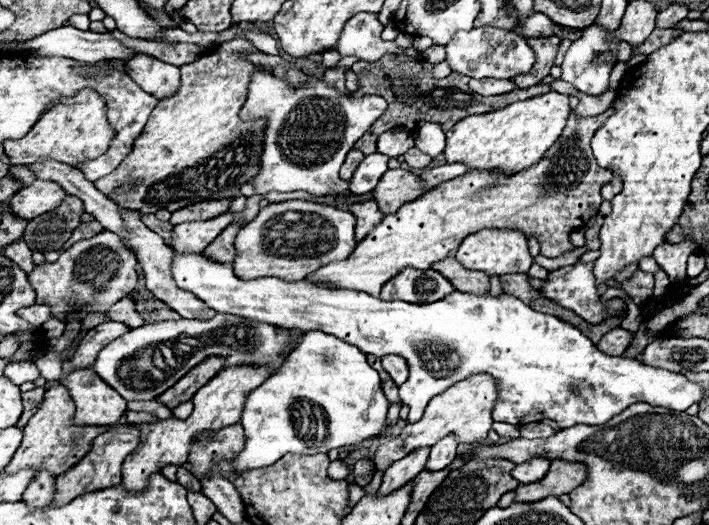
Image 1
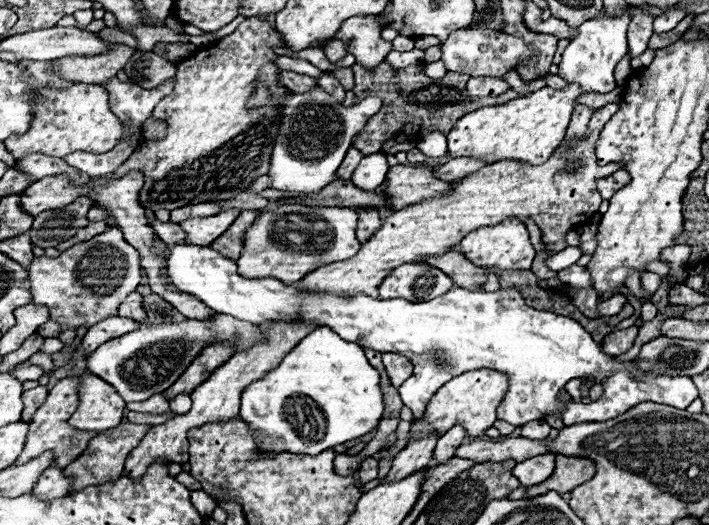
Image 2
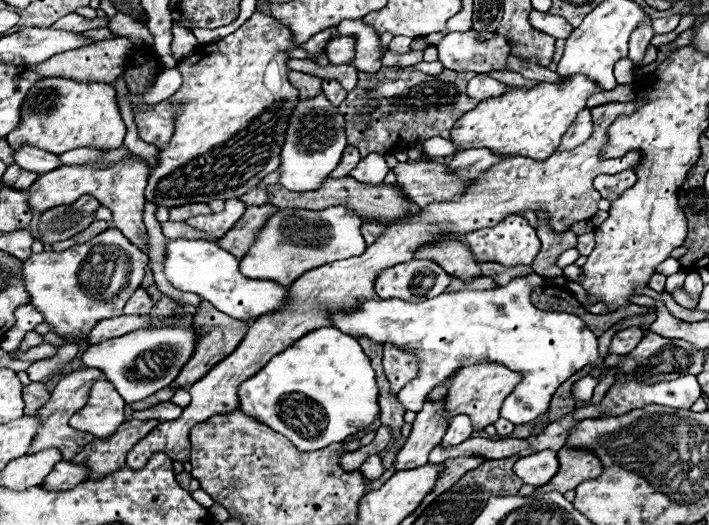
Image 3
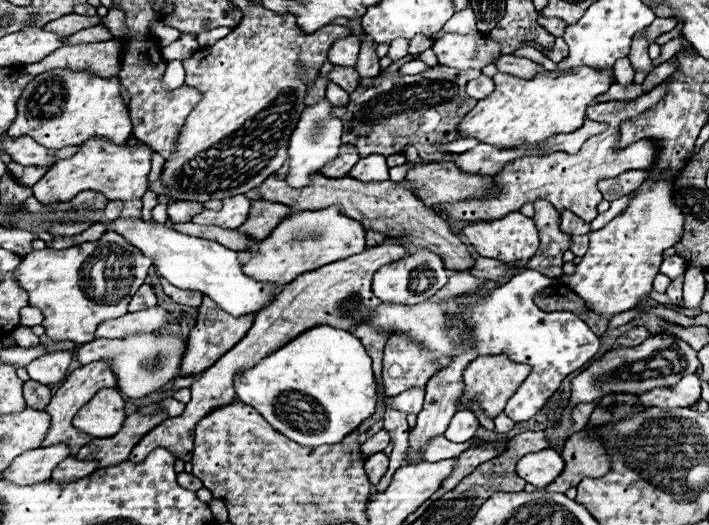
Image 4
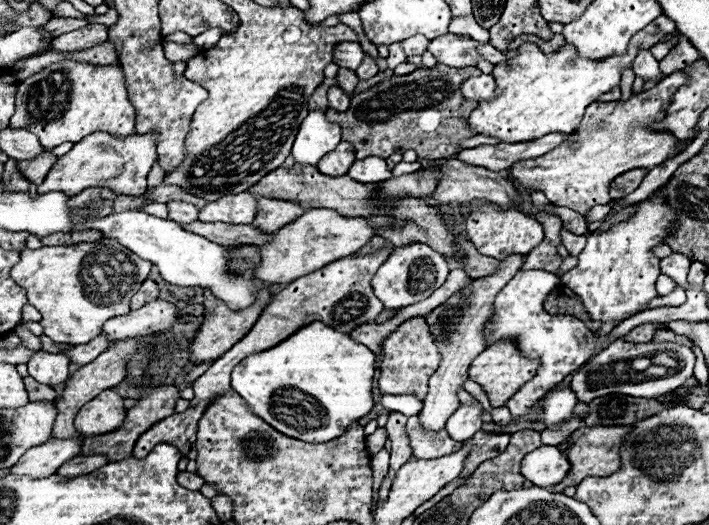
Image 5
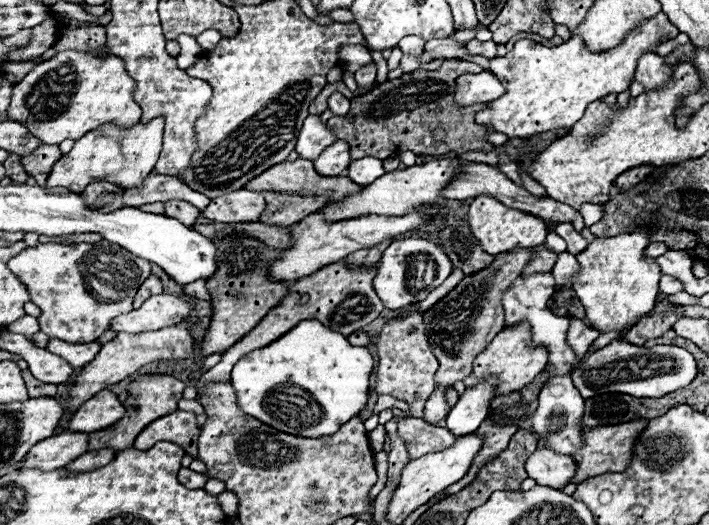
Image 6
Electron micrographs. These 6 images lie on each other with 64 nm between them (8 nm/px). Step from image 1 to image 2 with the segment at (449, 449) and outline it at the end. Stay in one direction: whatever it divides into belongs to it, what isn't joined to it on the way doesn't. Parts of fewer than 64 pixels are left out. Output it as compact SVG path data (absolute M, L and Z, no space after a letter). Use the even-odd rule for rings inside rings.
M454 426L452 430L448 430L444 436L438 438L438 444L434 448L434 462L436 466L446 464L450 458L454 458L456 448L464 442L464 430L460 426Z

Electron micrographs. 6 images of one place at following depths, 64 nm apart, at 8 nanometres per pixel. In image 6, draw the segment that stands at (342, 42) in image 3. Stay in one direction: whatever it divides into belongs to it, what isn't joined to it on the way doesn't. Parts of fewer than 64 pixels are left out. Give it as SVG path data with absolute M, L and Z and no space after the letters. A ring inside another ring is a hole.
M352 44L340 46L338 58L340 58L340 66L344 70L352 70L352 72L356 72L360 66L372 62L372 56L364 46L352 46Z

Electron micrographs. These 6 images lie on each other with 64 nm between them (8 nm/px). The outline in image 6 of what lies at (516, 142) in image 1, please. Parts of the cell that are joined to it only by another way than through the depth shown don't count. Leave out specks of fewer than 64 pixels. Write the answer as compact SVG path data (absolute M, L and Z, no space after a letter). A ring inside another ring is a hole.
M656 14L642 26L626 36L622 46L592 54L584 48L580 38L570 38L558 48L546 48L532 40L518 40L514 50L502 58L490 60L490 72L504 84L506 94L490 102L482 112L476 114L476 124L492 126L512 138L532 138L536 134L572 128L584 114L590 102L600 100L612 92L624 92L634 80L634 70L640 54L654 52L658 44L676 38L678 28L666 18L666 14Z

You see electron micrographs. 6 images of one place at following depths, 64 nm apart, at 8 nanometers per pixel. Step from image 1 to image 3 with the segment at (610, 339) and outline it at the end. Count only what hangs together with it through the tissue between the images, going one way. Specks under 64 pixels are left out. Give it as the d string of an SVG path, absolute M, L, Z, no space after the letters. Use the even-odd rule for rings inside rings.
M634 326L634 328L626 328L622 332L618 332L612 342L610 342L610 354L628 354L634 350L634 346L642 340L642 328Z

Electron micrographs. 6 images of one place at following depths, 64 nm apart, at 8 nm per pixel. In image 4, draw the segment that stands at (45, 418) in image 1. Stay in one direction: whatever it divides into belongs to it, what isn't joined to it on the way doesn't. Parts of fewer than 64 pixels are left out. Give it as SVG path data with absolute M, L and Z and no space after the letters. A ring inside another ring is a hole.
M94 362L94 364L82 366L82 368L74 370L74 372L70 372L70 374L64 378L62 386L56 390L56 394L52 396L50 404L44 408L44 410L48 410L48 414L50 414L50 428L48 428L48 434L46 434L46 438L42 440L40 448L42 448L42 446L52 446L52 444L60 444L60 442L62 442L62 444L68 444L70 456L78 454L78 450L80 450L82 446L86 446L86 444L92 440L92 436L88 436L88 434L76 430L76 428L72 426L72 418L74 418L74 414L76 414L88 400L92 400L92 394L96 394L96 390L100 390L100 388L104 388L104 386L108 386L108 388L114 386L114 376L112 376L112 372L108 370L106 362Z

